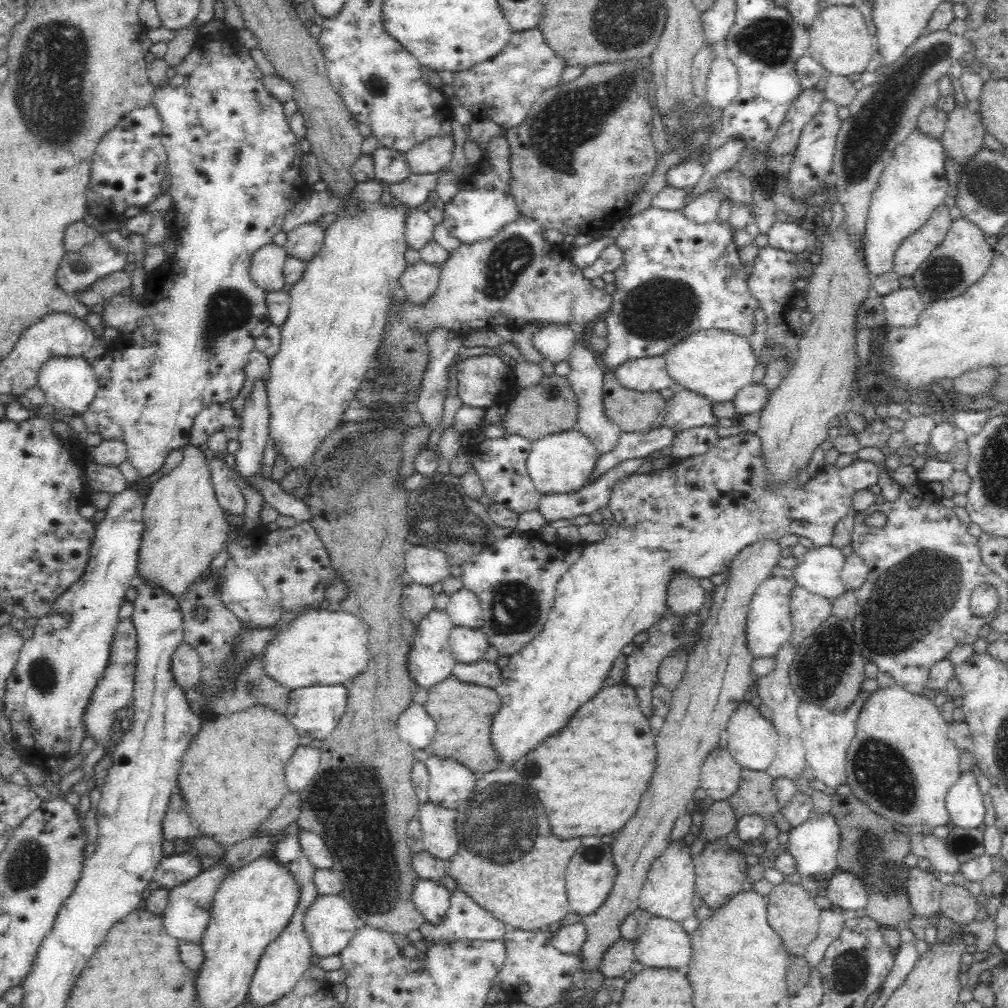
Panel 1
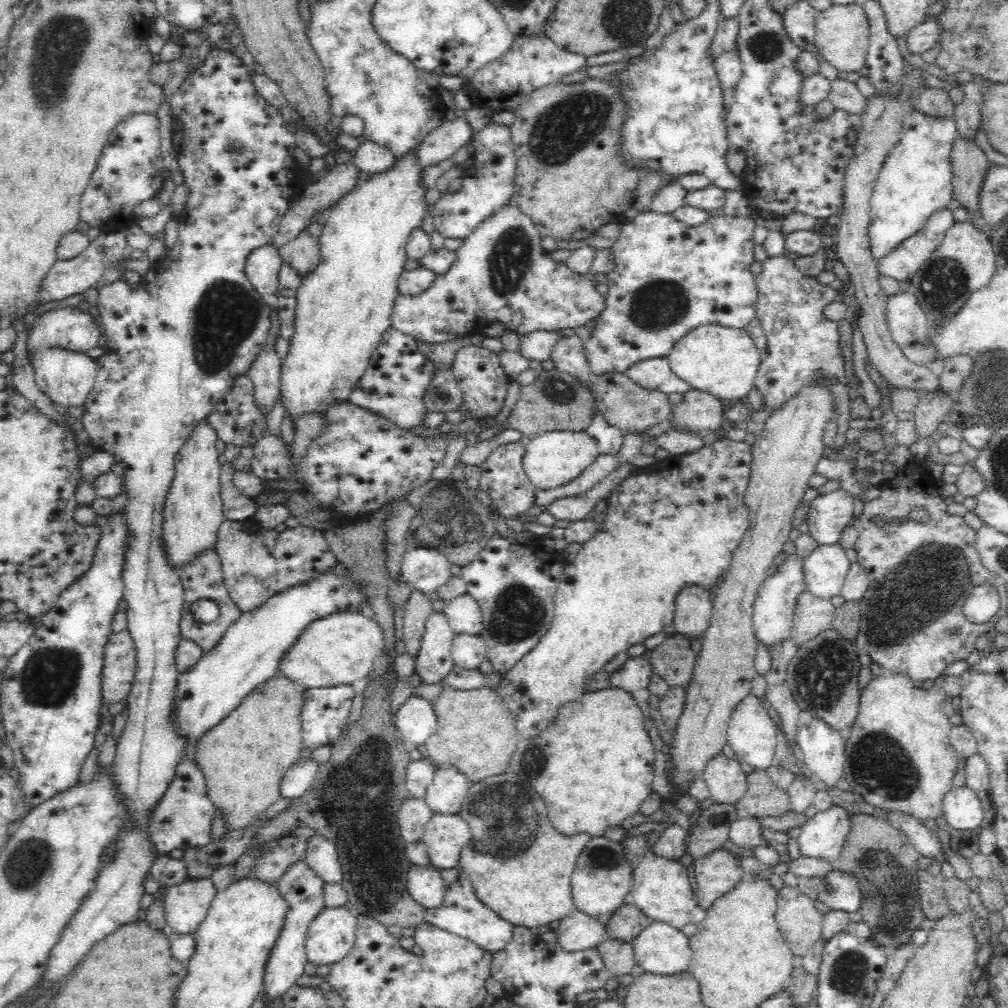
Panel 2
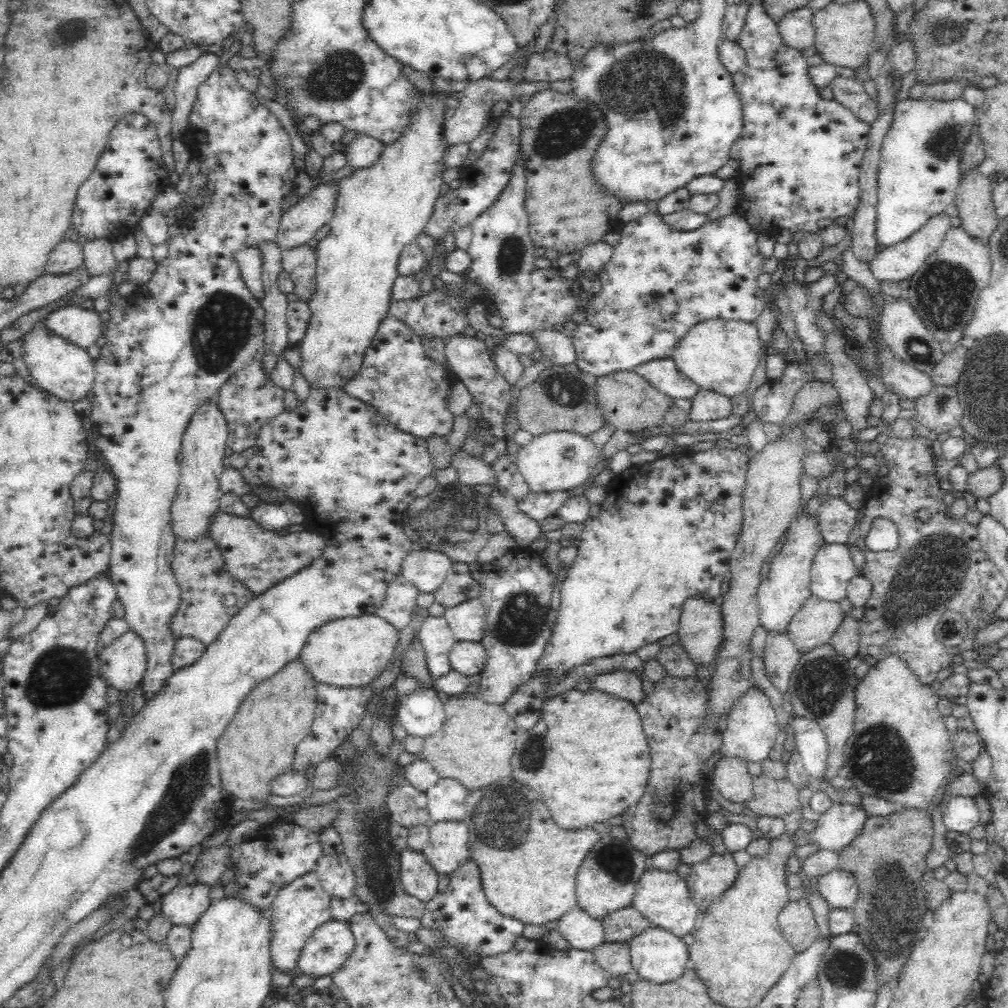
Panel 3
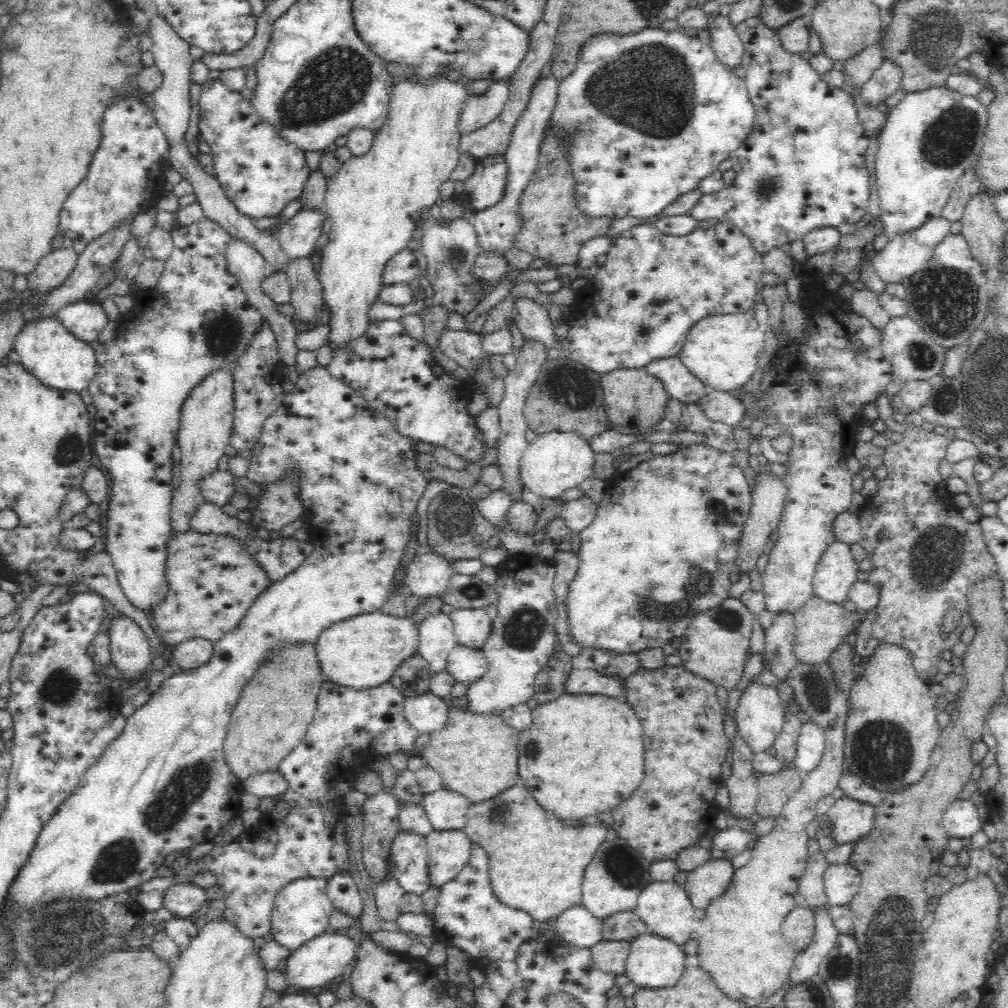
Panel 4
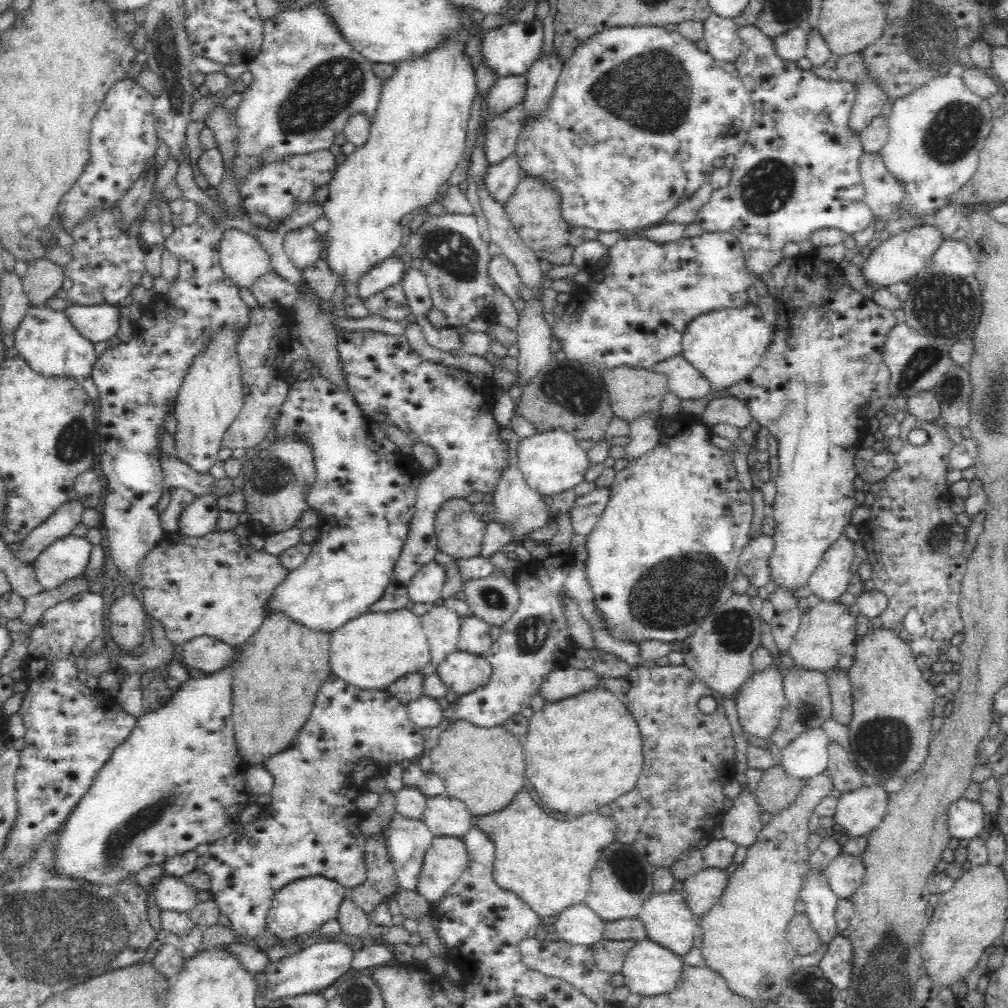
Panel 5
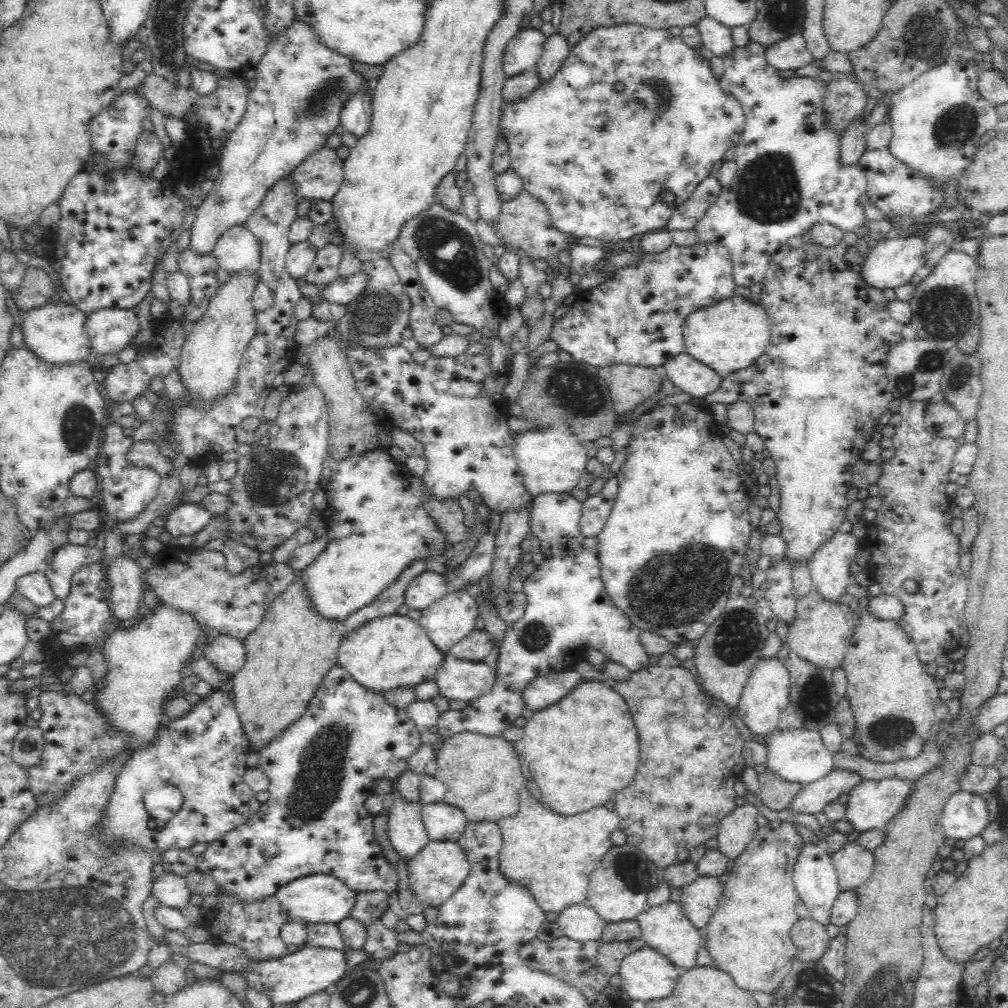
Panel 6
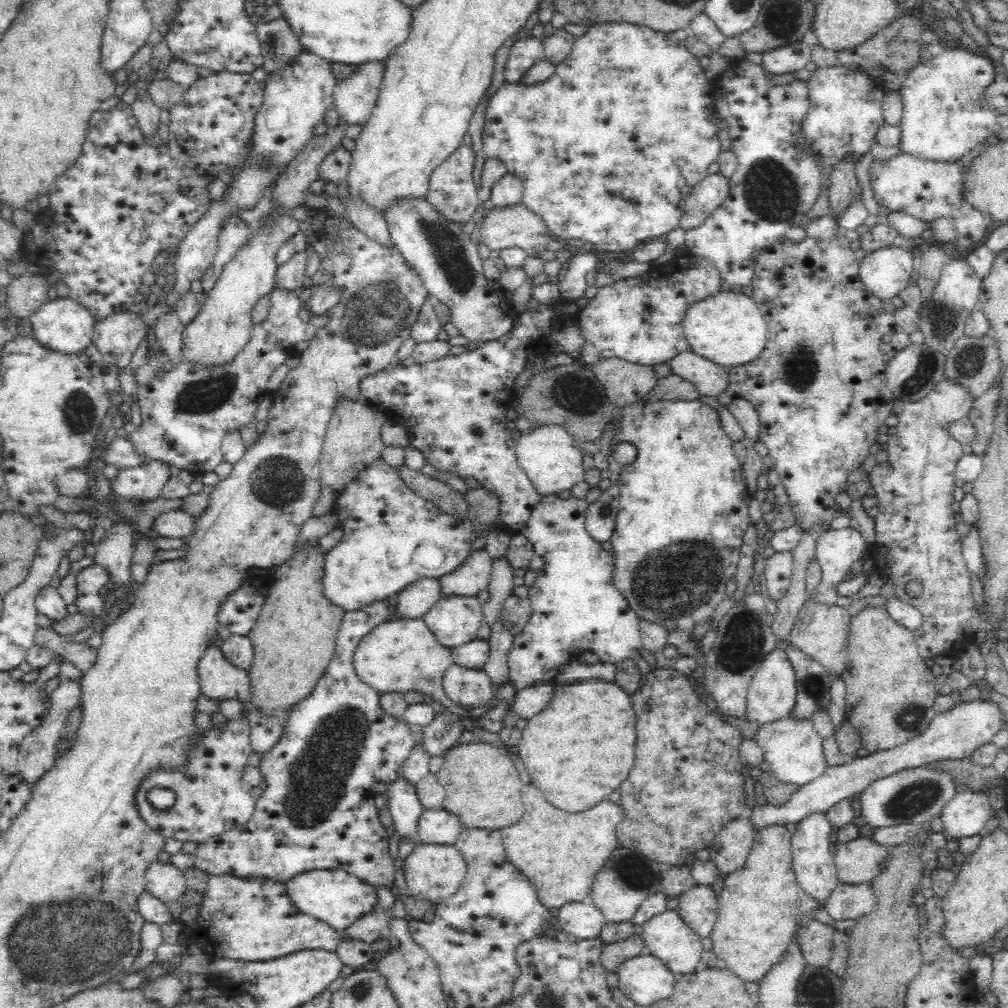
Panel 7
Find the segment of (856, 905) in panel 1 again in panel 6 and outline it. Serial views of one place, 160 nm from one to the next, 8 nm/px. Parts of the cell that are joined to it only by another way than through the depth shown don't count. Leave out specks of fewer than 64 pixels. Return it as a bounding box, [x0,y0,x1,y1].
[831,841,874,890]

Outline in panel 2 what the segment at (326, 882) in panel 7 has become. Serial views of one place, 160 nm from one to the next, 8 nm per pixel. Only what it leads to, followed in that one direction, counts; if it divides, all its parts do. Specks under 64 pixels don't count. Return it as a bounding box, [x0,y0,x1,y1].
[263,860,326,999]

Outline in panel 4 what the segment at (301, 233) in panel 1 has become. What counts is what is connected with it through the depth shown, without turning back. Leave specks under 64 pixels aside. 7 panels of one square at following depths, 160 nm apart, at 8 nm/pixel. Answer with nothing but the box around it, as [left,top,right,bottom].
[285,258,325,332]

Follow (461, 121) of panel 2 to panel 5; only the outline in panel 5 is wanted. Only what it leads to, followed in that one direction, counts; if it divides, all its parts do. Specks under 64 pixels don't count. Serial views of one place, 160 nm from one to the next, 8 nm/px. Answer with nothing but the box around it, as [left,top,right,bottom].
[487,73,527,116]

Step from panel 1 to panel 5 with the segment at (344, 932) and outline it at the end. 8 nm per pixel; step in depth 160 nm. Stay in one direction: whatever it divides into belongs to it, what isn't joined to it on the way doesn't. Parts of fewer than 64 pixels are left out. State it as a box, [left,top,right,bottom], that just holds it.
[263,941,355,1001]

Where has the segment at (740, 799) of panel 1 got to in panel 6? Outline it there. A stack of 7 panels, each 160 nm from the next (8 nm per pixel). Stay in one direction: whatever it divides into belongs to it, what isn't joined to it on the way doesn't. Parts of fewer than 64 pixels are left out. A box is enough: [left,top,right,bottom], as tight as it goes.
[759,770,801,810]

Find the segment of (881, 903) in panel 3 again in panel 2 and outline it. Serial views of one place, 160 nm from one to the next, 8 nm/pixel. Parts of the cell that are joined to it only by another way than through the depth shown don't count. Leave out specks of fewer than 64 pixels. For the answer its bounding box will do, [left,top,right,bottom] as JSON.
[836,814,927,953]

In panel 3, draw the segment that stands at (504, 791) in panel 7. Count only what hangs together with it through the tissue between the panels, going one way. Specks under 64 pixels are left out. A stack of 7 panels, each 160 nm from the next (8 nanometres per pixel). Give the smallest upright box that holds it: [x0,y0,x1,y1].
[415,693,523,793]

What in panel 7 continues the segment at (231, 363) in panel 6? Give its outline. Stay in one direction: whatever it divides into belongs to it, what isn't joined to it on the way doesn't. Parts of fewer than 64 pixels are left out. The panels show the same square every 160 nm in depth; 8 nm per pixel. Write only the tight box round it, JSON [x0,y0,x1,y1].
[181,214,300,364]

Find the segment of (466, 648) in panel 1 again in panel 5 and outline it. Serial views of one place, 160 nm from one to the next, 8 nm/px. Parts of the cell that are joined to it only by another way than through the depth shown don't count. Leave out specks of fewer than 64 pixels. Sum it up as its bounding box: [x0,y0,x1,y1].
[435,650,493,697]

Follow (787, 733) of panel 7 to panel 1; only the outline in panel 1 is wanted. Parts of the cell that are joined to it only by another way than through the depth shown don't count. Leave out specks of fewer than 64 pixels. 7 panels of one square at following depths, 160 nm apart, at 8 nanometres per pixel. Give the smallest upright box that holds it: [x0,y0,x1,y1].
[797,690,870,788]

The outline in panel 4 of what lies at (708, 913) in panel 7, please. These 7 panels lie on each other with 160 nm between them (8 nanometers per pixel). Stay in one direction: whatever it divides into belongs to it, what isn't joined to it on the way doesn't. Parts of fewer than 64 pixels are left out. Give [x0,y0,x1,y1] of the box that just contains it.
[682,859,735,910]

